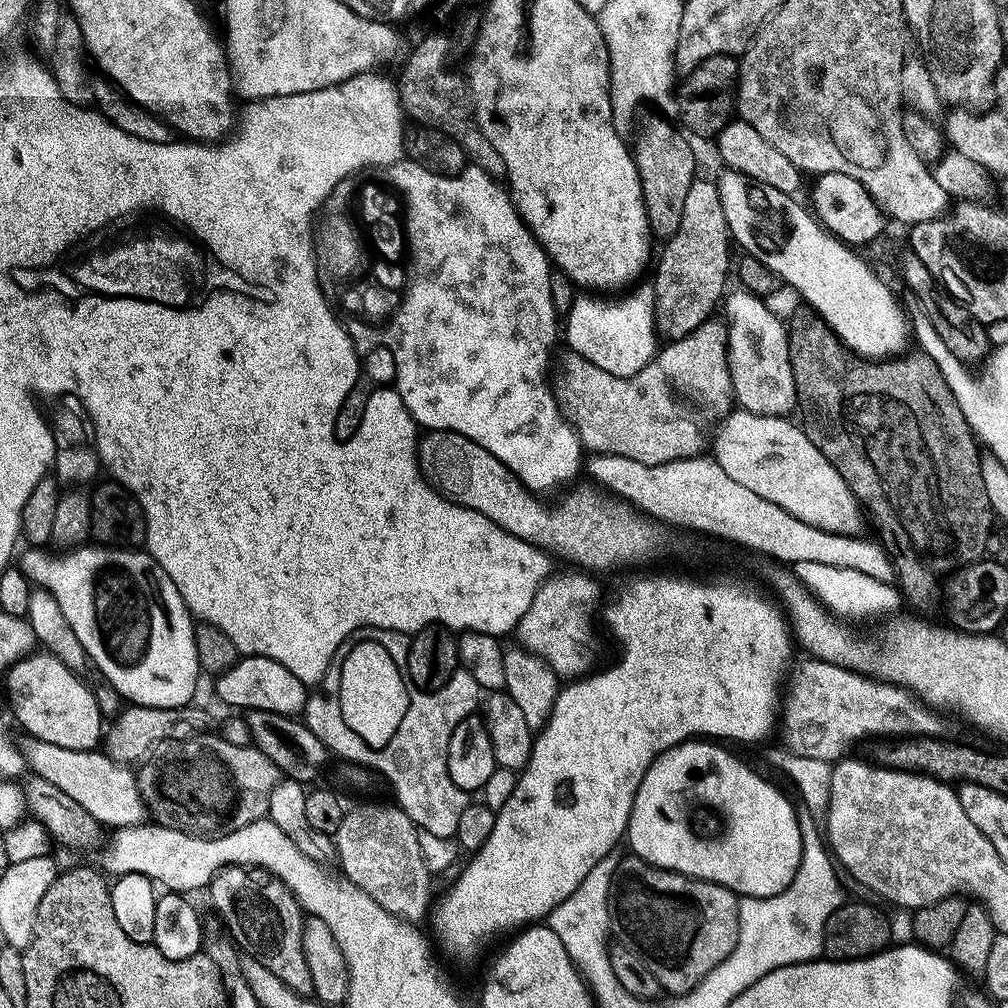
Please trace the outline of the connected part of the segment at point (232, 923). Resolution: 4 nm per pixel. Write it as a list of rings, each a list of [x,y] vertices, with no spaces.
[[[230,864],[212,877],[206,895],[224,915],[224,924],[240,943],[239,951],[245,957],[256,959],[297,995],[313,995],[310,966],[306,966],[306,958],[302,954],[302,930],[306,913],[296,901],[296,895],[273,872],[265,868]]]

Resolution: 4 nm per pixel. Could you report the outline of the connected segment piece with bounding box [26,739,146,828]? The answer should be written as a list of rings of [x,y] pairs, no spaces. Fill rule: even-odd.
[[[29,739],[26,744],[26,764],[32,768],[37,777],[50,782],[51,786],[56,786],[58,790],[72,798],[79,805],[97,820],[99,825],[109,824],[112,828],[132,828],[140,826],[146,820],[146,805],[144,799],[140,797],[140,788],[136,784],[137,773],[131,767],[116,763],[100,750],[91,752],[79,752],[78,750],[62,750],[62,746],[47,744],[41,740]]]

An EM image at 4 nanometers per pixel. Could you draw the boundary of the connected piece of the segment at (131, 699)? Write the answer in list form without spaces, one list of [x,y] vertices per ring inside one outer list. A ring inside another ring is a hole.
[[[89,546],[75,547],[69,551],[61,551],[59,554],[53,554],[48,550],[37,551],[35,547],[25,547],[22,555],[20,553],[16,558],[16,566],[20,568],[26,576],[27,580],[33,584],[43,586],[52,593],[52,597],[58,602],[58,606],[62,606],[62,614],[66,614],[66,622],[70,622],[70,626],[74,626],[74,634],[78,634],[78,642],[82,642],[86,656],[96,665],[98,670],[102,670],[102,674],[110,680],[110,685],[114,686],[114,690],[129,705],[140,705],[142,707],[169,707],[172,696],[172,688],[168,684],[192,684],[196,679],[202,676],[200,669],[198,654],[195,650],[195,627],[194,617],[188,611],[186,602],[182,598],[182,594],[178,594],[178,586],[174,586],[174,582],[166,574],[166,570],[162,570],[162,566],[158,566],[158,562],[150,555],[147,550],[137,550],[127,546],[95,546],[96,548],[88,548]]]

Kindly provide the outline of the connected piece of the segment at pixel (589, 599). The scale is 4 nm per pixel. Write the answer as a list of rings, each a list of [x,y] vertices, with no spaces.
[[[580,570],[570,571],[574,572],[549,575],[514,629],[514,636],[520,639],[517,640],[519,647],[545,660],[560,678],[579,678],[591,673],[592,663],[596,660],[596,648],[592,645],[592,615],[600,600],[600,588],[591,580],[591,575]]]

